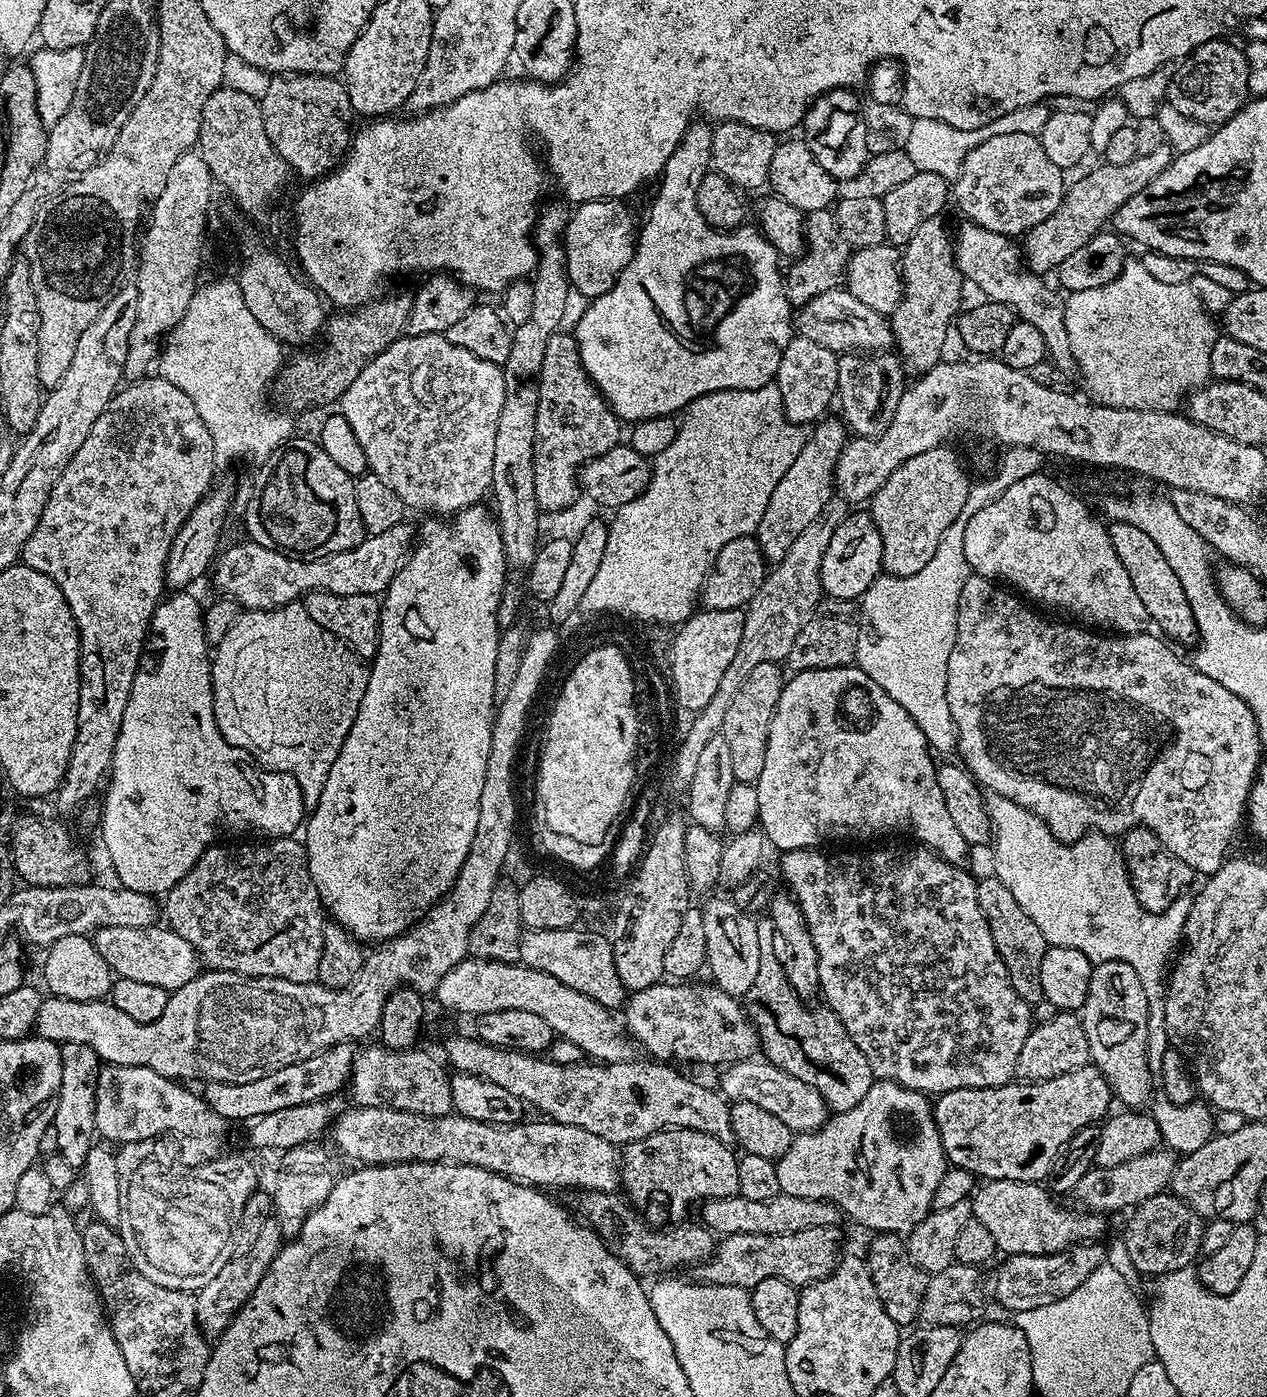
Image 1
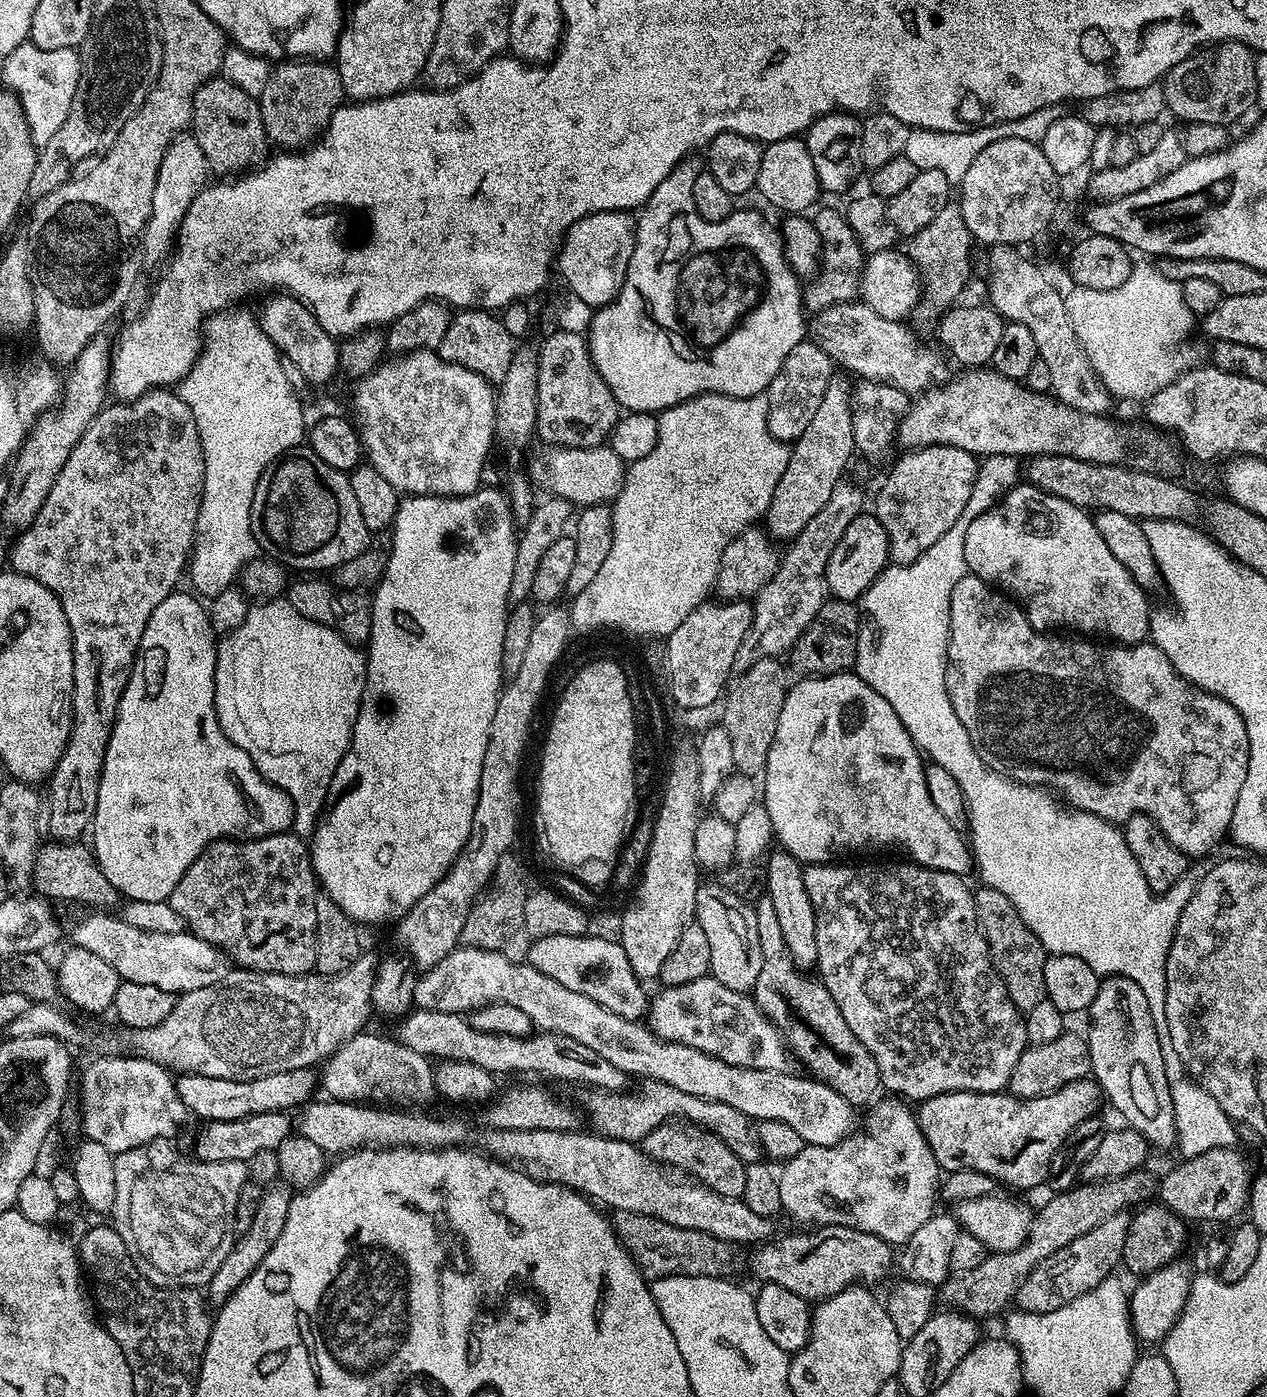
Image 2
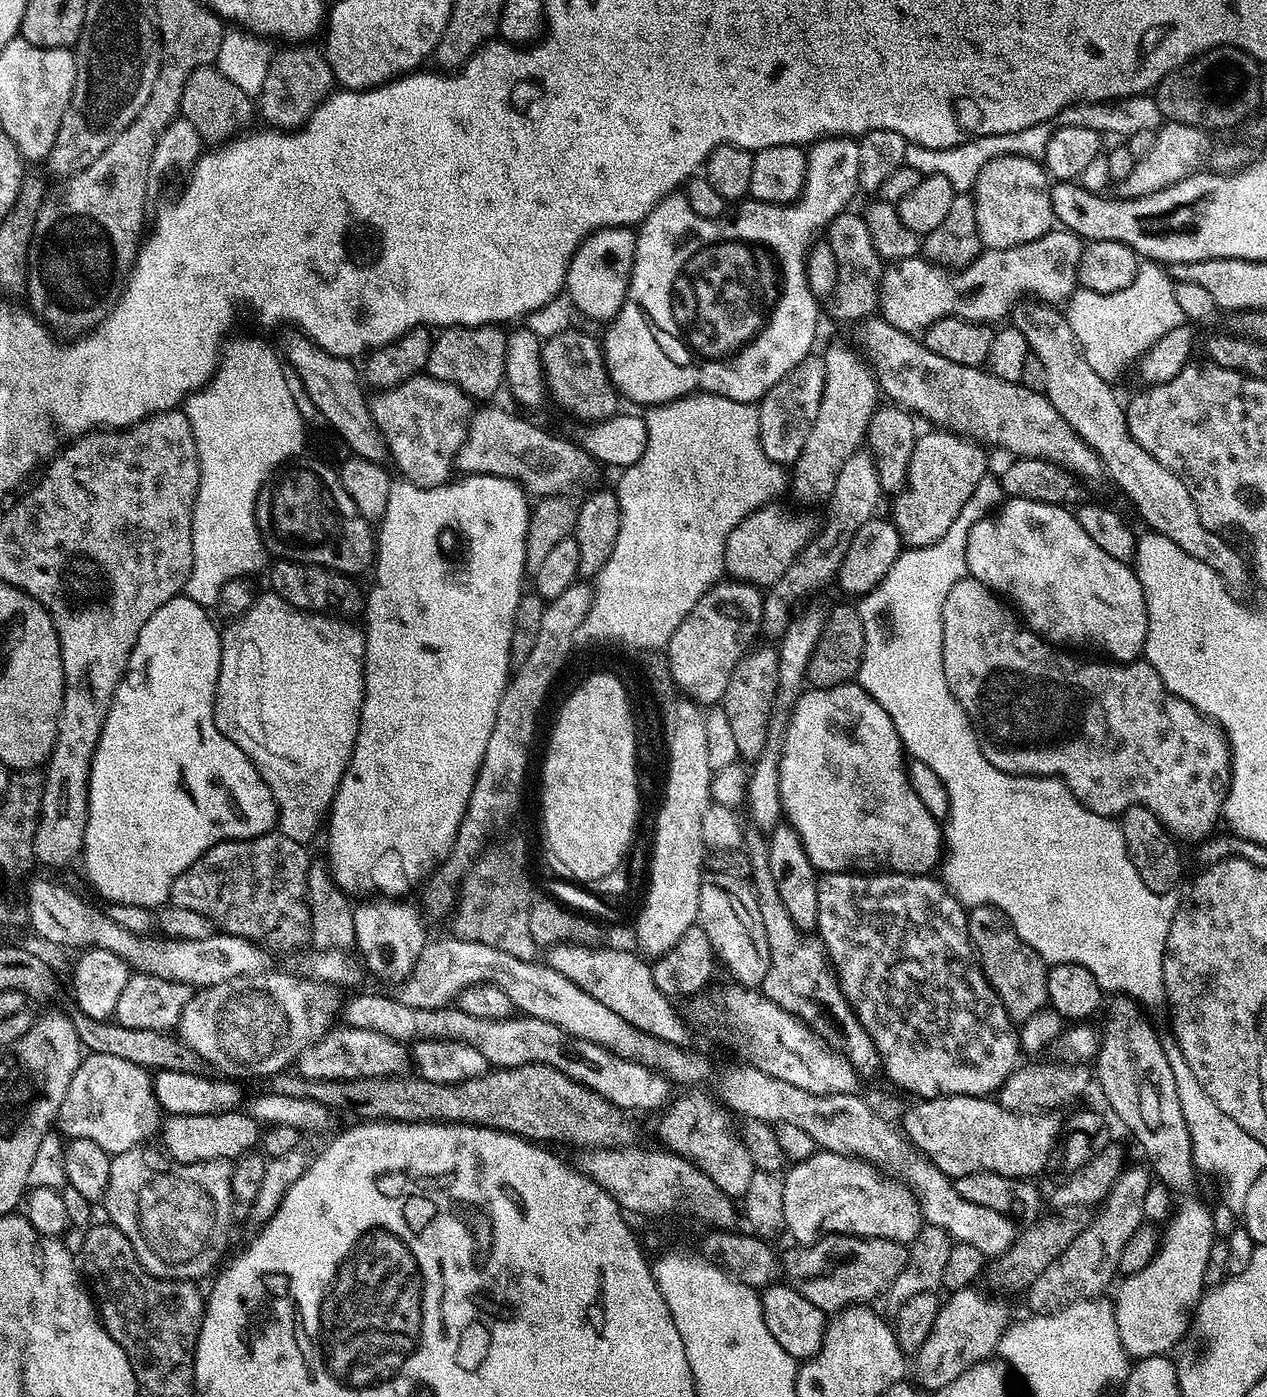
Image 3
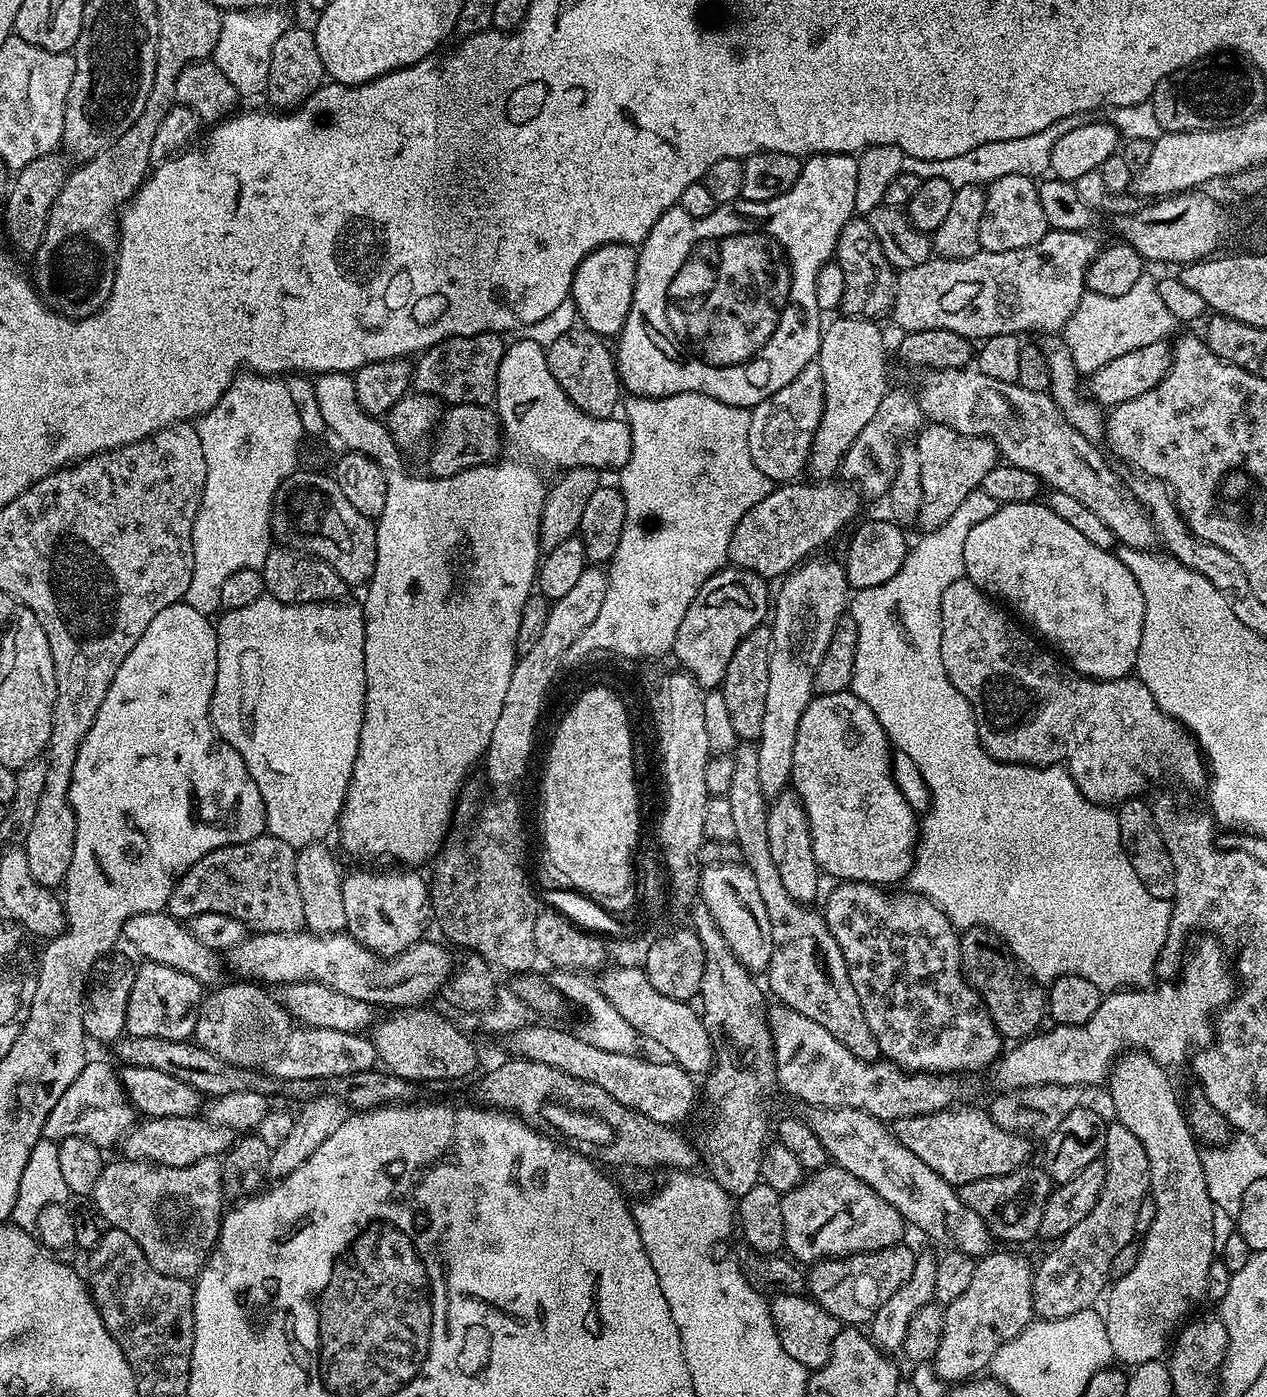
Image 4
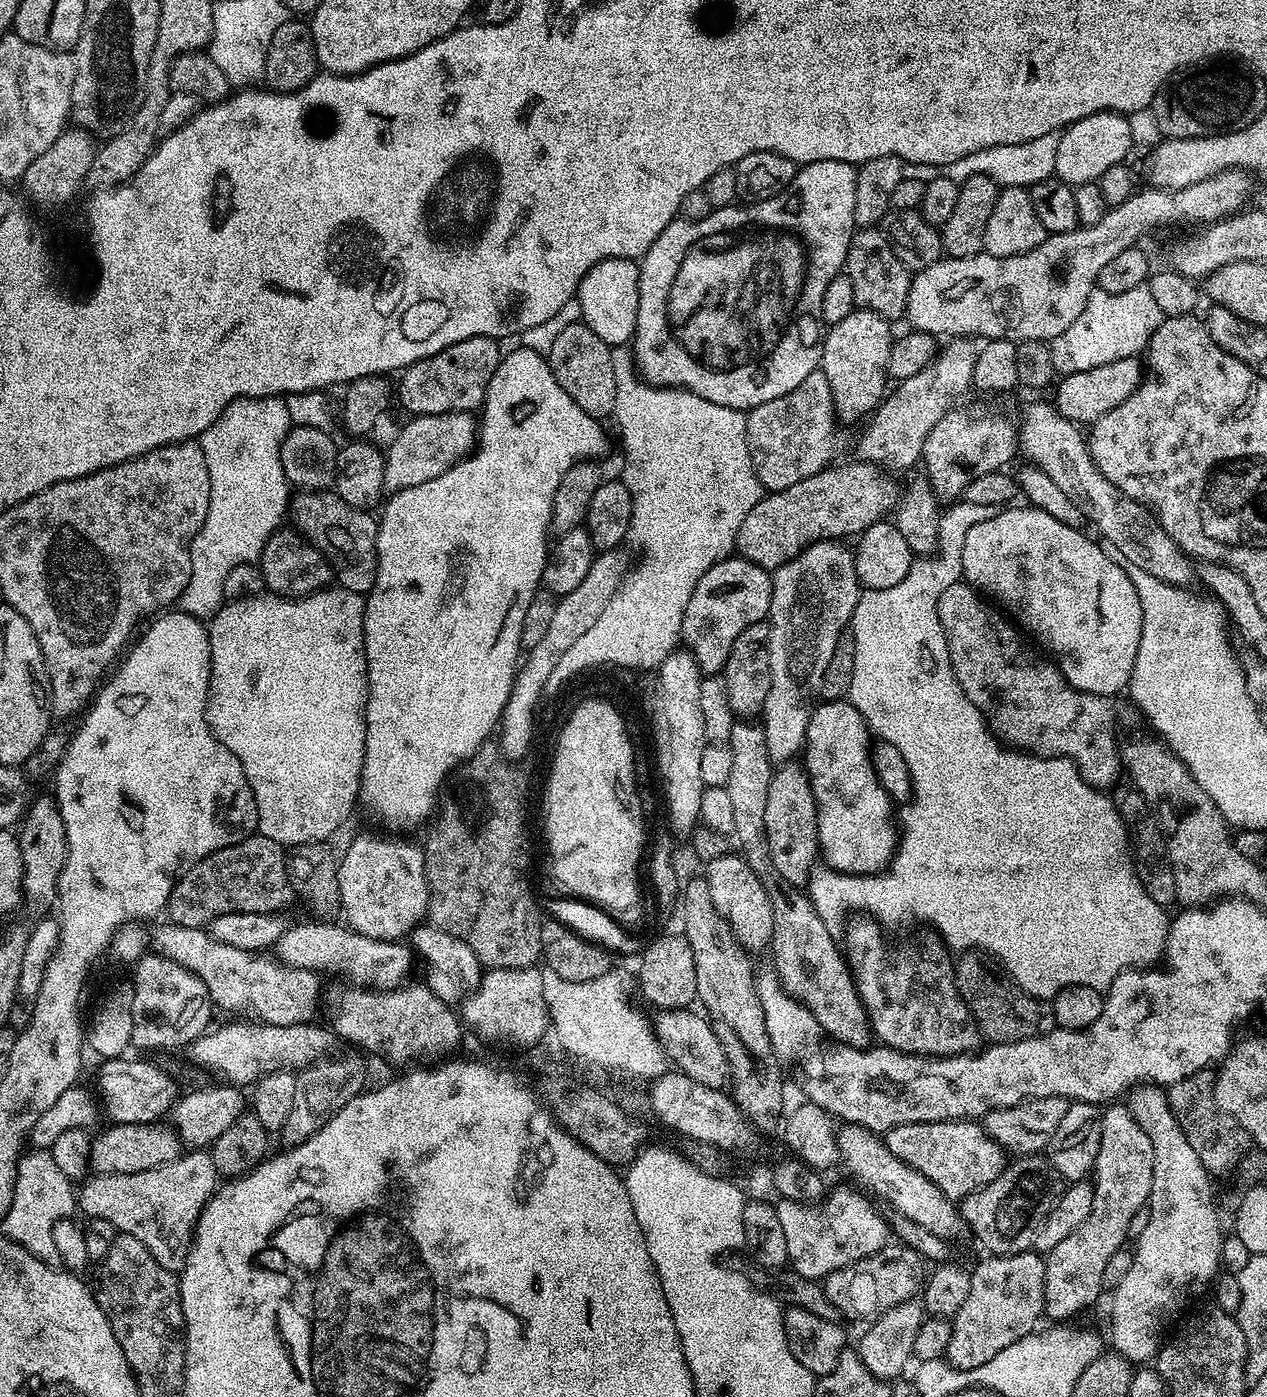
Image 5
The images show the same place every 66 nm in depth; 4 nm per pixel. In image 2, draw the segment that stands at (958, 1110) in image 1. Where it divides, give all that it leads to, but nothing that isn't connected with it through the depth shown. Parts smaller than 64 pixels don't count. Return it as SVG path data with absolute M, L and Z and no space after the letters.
M1085 1078L1075 1080L1066 1086L1062 1086L1058 1090L1054 1090L1049 1096L1029 1096L1021 1098L1004 1092L947 1092L946 1094L938 1094L929 1100L919 1101L918 1107L915 1109L916 1121L922 1130L922 1134L926 1138L926 1142L930 1146L930 1150L934 1154L934 1158L941 1166L945 1173L956 1172L959 1168L966 1170L978 1170L982 1174L991 1176L993 1181L1009 1184L1012 1188L1036 1188L1045 1183L1048 1179L1048 1171L1050 1170L1050 1162L1054 1158L1054 1154L1058 1154L1058 1146L1062 1146L1062 1142L1066 1142L1066 1134L1070 1134L1070 1130L1074 1130L1074 1126L1078 1126L1078 1122L1086 1122L1091 1116L1097 1115L1101 1110L1102 1093L1100 1085L1095 1079Z

